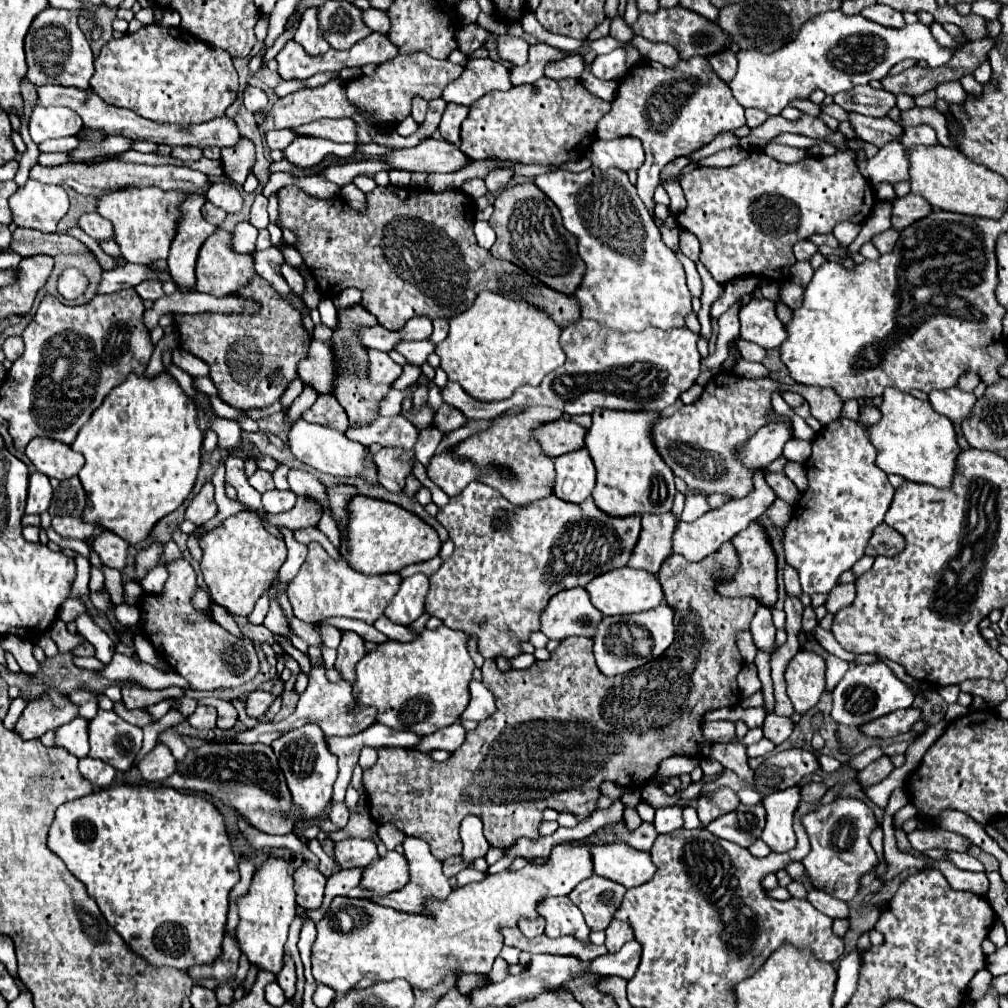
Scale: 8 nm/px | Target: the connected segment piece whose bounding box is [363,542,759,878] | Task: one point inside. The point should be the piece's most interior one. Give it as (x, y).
(561, 727)

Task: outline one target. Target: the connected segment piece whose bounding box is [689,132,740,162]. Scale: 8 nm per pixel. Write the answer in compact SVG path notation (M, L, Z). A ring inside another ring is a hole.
M722 132L718 134L709 144L690 154L689 158L693 162L699 162L699 160L711 156L721 150L733 146L739 146L739 140L740 138L732 132Z

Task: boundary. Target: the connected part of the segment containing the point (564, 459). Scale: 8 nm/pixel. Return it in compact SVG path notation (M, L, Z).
M587 448L573 450L571 454L561 454L553 458L555 462L555 494L567 502L583 502L591 496L595 486L595 466Z

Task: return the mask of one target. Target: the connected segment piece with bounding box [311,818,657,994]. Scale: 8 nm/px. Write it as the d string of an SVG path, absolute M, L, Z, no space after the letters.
M621 818L617 822L601 826L597 832L585 838L585 842L561 842L557 844L547 860L543 864L529 862L521 870L503 870L497 874L487 874L481 882L473 882L467 886L457 886L445 900L425 900L425 912L407 914L397 912L391 908L377 906L375 902L367 898L347 898L337 896L331 902L331 910L317 922L317 940L313 944L313 976L317 982L331 986L337 994L349 992L359 980L371 978L375 982L379 980L407 980L411 986L429 990L443 982L447 974L489 974L493 968L493 960L499 956L503 948L503 928L515 928L519 920L527 918L539 918L537 906L543 902L543 898L551 896L567 896L579 882L593 876L591 866L591 846L599 844L615 844L625 842L637 850L649 852L655 842L655 824L653 822L641 822L639 828L629 830L627 822Z

